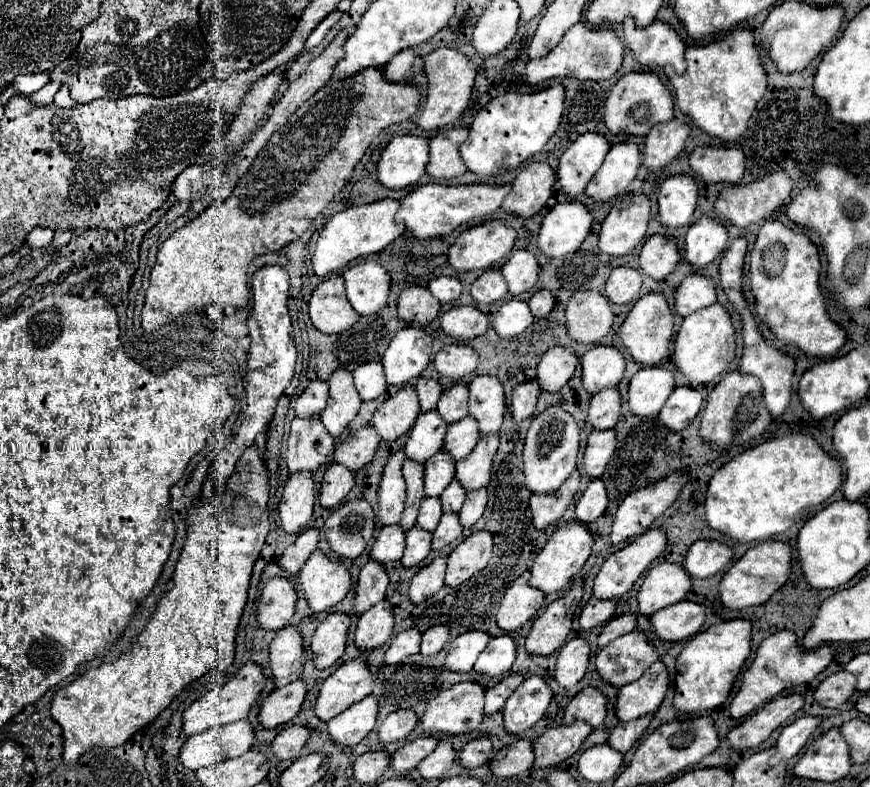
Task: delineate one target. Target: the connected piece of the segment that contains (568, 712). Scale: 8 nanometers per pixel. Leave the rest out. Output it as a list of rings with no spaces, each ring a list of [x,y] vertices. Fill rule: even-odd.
[[[580,690],[564,710],[562,724],[572,724],[582,720],[592,728],[598,728],[606,718],[606,696],[600,690]]]

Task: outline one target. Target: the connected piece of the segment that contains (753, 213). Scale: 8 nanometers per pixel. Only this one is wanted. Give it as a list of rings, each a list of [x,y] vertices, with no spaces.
[[[780,172],[780,174],[772,174],[766,176],[762,180],[756,180],[752,184],[746,186],[730,186],[724,188],[718,196],[718,200],[714,202],[714,214],[718,220],[726,220],[742,230],[746,230],[750,224],[762,224],[764,220],[772,218],[774,212],[786,204],[786,200],[790,198],[790,190],[792,190],[792,180],[788,178],[788,174]]]

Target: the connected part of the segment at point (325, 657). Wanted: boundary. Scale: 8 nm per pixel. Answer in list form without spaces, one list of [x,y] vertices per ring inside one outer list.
[[[328,614],[316,628],[310,650],[312,660],[318,670],[326,670],[336,664],[346,648],[346,632],[350,618],[346,614]]]

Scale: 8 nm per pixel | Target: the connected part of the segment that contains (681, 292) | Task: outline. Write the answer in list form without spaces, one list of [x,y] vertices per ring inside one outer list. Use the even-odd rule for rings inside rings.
[[[688,276],[676,288],[674,312],[682,318],[688,318],[690,314],[694,314],[702,308],[712,306],[714,302],[716,302],[714,282],[704,276]]]

